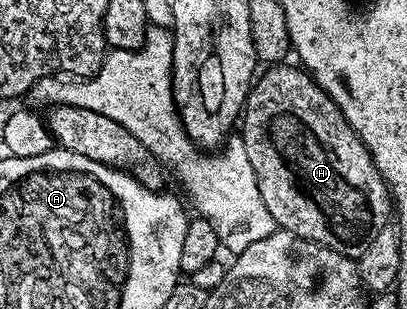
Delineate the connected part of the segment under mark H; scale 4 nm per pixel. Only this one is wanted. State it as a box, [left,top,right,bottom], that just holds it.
[239,64,390,259]

